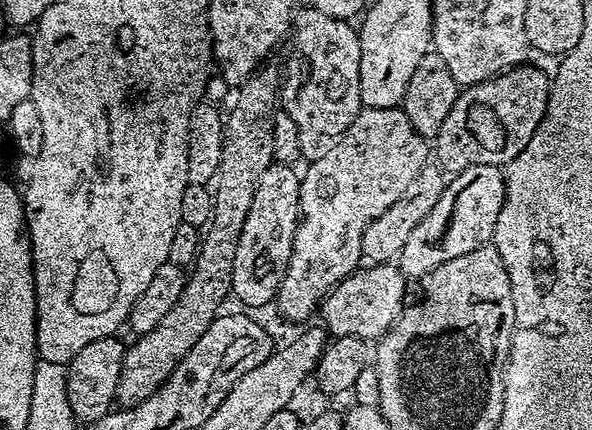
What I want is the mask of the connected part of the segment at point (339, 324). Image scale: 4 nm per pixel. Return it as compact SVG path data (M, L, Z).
M363 265L347 275L332 291L328 291L321 304L322 326L332 336L357 337L364 341L377 341L397 321L403 312L409 280L395 265Z

